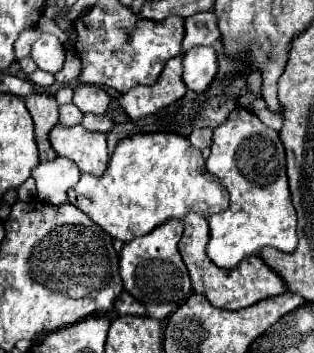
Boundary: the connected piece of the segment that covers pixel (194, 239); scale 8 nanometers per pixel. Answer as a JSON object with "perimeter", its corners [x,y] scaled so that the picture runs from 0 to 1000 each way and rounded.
{"perimeter":[[[596,609],[596,620],[583,620],[589,632],[589,654],[570,688],[570,711],[576,728],[602,762],[608,796],[615,796],[615,824],[621,830],[653,830],[653,841],[666,847],[672,864],[697,870],[697,875],[774,875],[793,864],[812,864],[850,841],[876,841],[876,836],[901,836],[914,830],[914,802],[895,790],[889,773],[876,773],[831,728],[806,722],[774,734],[774,745],[761,745],[761,756],[723,768],[691,756],[653,717],[653,700],[666,688],[666,632],[653,615],[640,609]]]}

